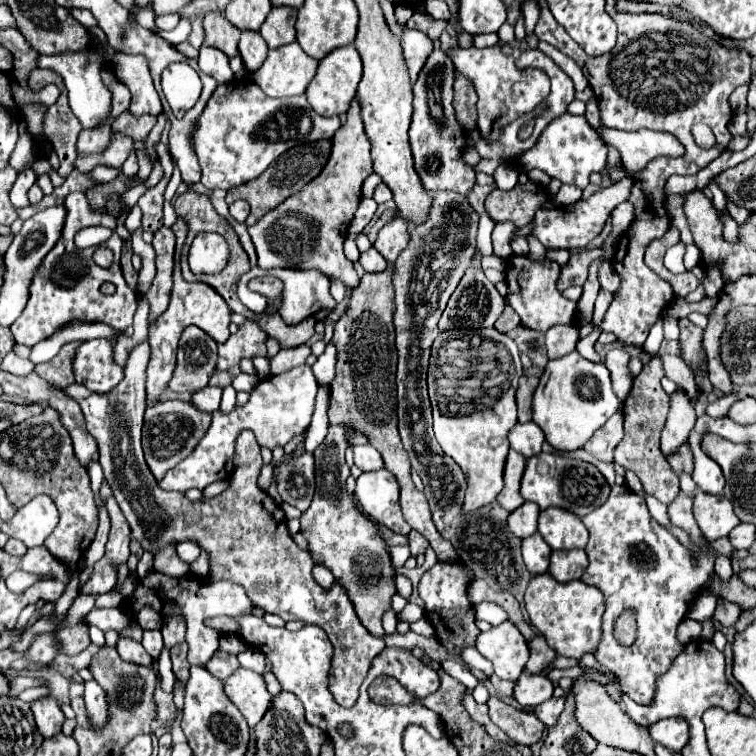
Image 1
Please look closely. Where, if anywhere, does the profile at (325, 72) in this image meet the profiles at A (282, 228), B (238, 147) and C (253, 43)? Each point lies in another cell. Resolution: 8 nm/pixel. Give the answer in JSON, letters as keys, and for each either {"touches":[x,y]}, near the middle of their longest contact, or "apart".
{"A":{"touches":[350,106]},"B":{"touches":[316,111]},"C":"apart"}

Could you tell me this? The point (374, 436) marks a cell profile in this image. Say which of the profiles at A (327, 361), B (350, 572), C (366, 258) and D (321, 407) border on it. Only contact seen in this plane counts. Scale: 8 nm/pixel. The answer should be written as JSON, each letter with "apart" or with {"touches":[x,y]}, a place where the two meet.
{"A":{"touches":[336,363]},"B":{"touches":[340,424]},"C":{"touches":[377,271]},"D":{"touches":[328,406]}}

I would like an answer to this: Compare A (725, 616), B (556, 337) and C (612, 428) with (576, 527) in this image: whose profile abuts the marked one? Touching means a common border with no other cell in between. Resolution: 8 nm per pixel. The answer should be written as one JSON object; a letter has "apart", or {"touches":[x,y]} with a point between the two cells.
{"A":"apart","B":"apart","C":"apart"}

